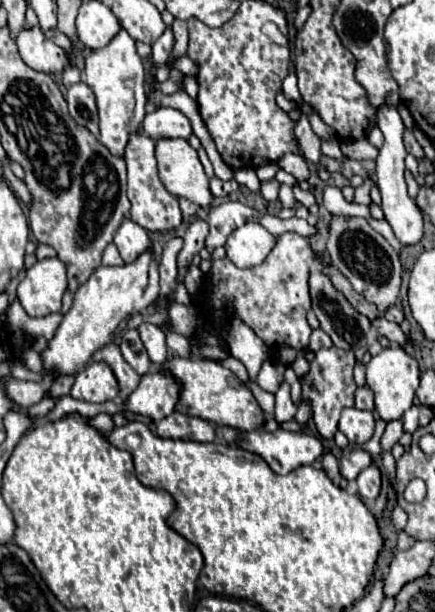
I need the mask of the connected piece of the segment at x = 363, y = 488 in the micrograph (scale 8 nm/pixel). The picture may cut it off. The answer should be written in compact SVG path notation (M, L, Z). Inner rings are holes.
M376 465L366 467L366 469L358 475L356 483L358 483L358 495L360 495L362 499L368 499L368 501L376 499L378 493L380 493L380 469L378 469Z

